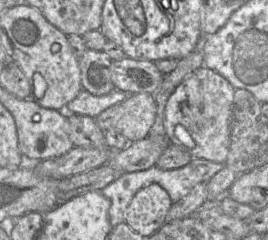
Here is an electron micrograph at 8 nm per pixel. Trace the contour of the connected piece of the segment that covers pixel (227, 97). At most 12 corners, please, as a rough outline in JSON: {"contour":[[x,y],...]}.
{"contour":[[201,67],[165,106],[193,159],[227,160],[235,88]]}

